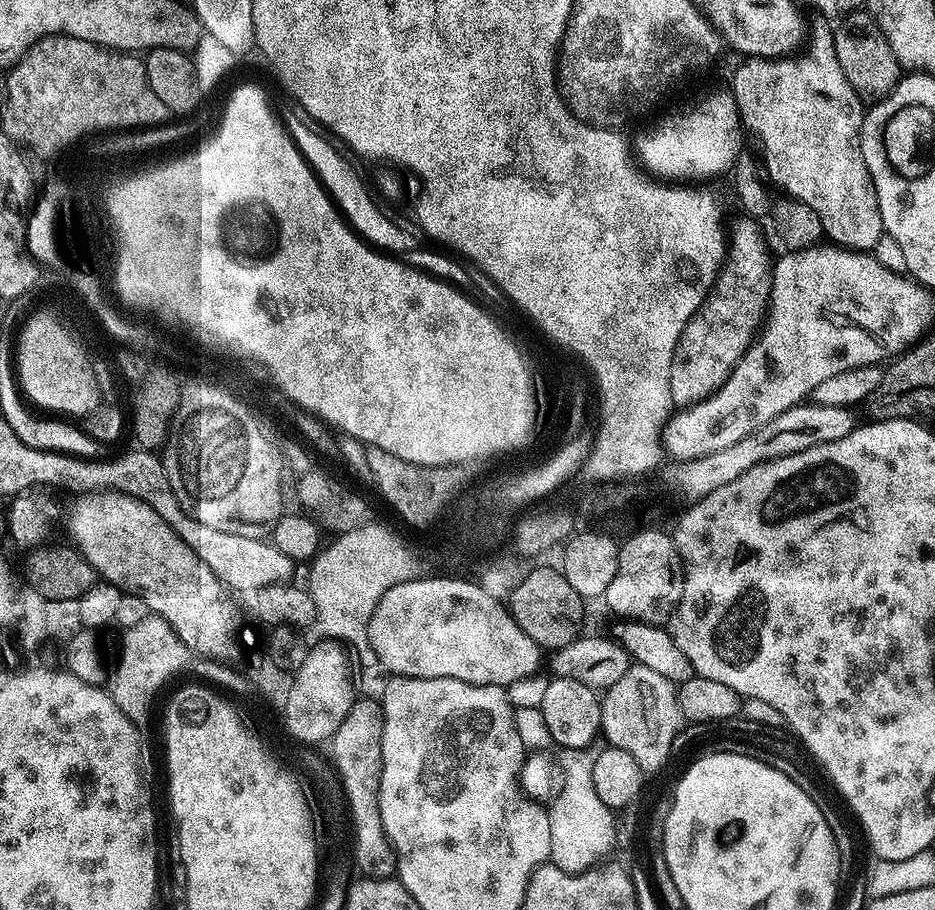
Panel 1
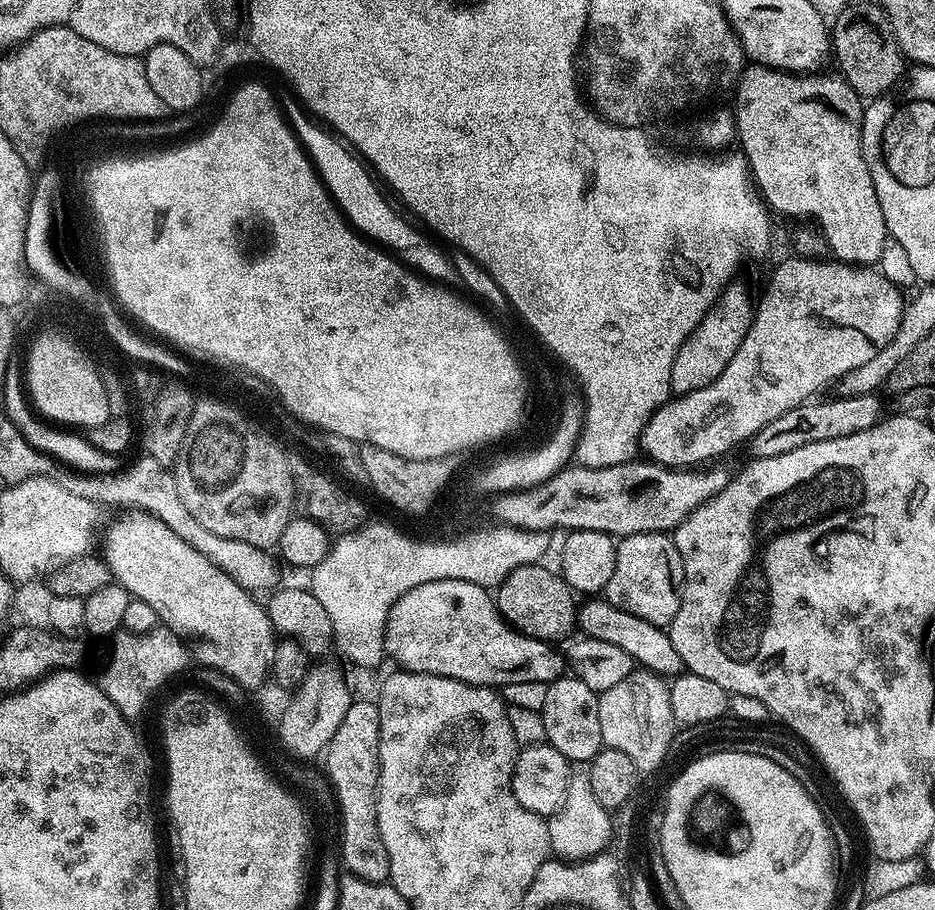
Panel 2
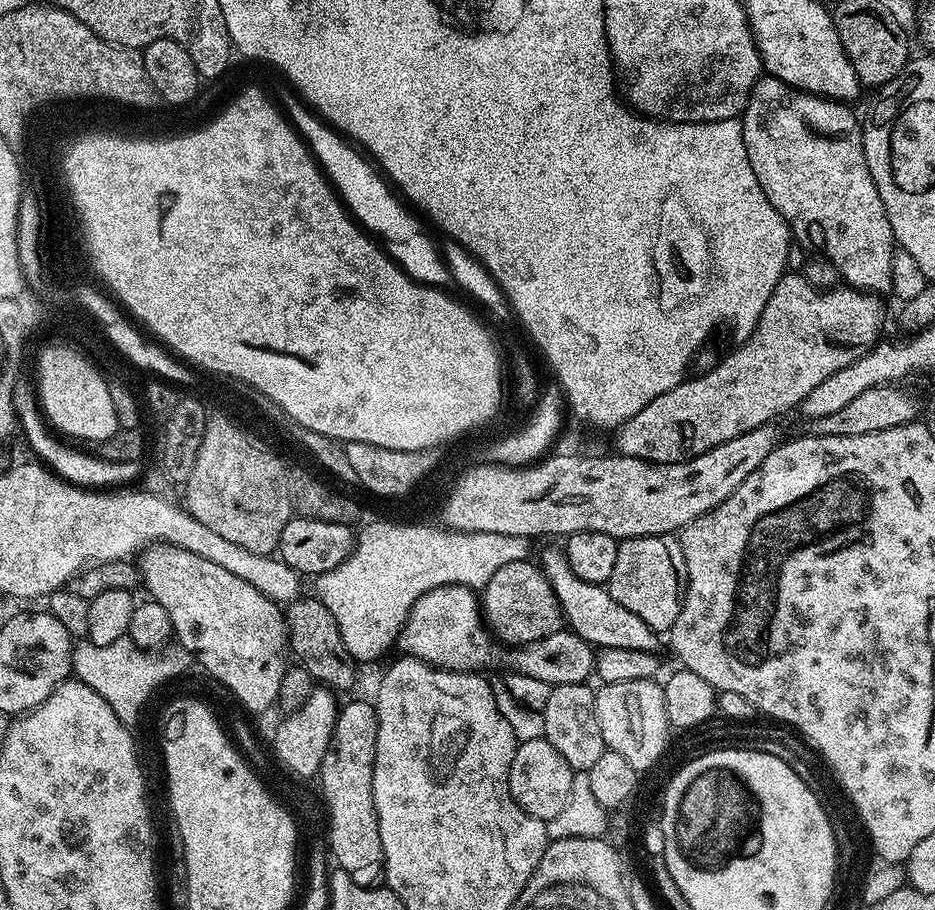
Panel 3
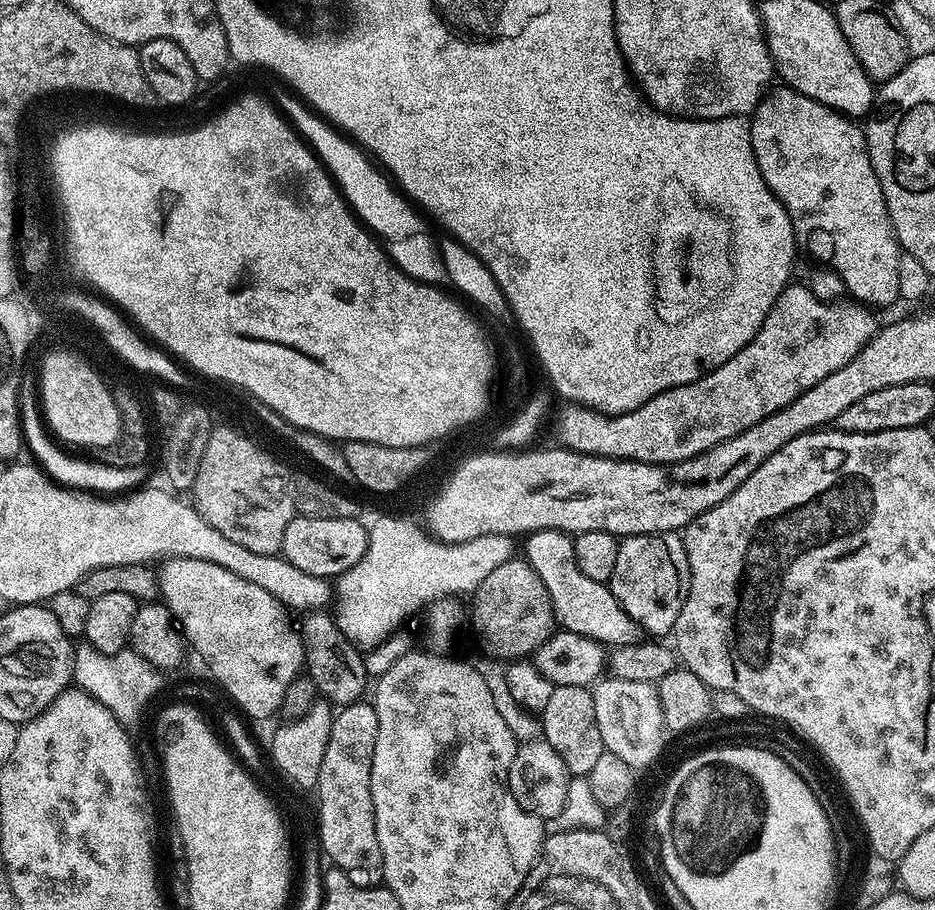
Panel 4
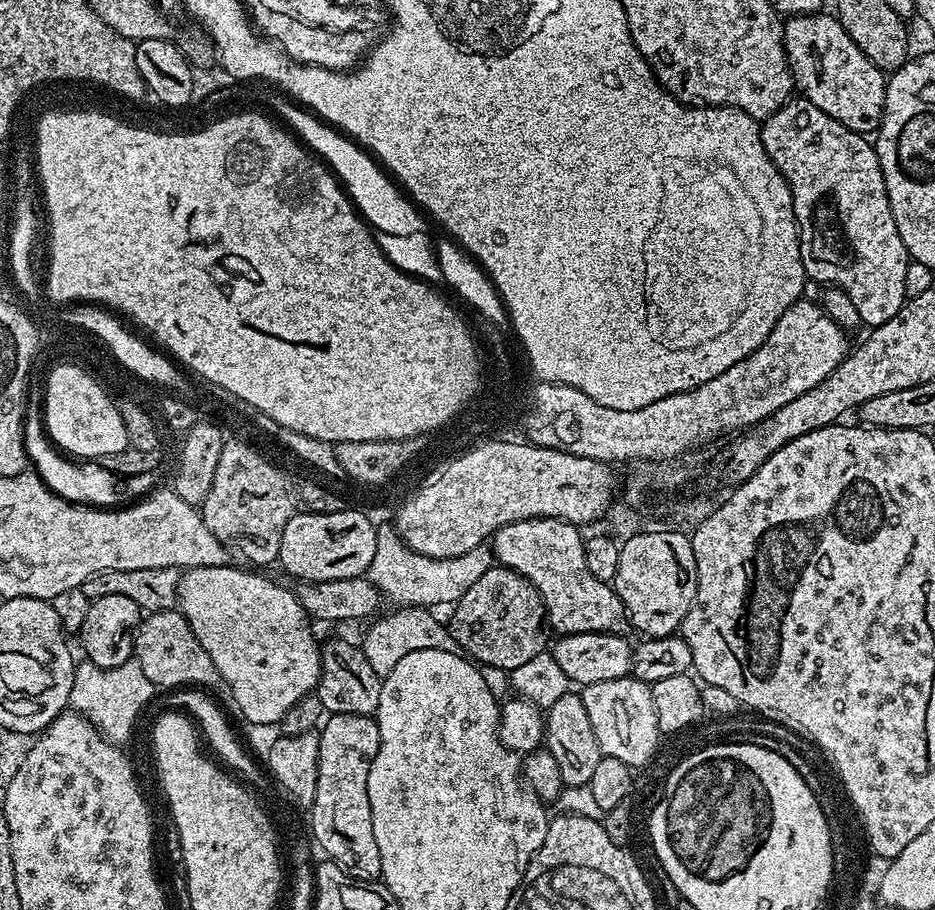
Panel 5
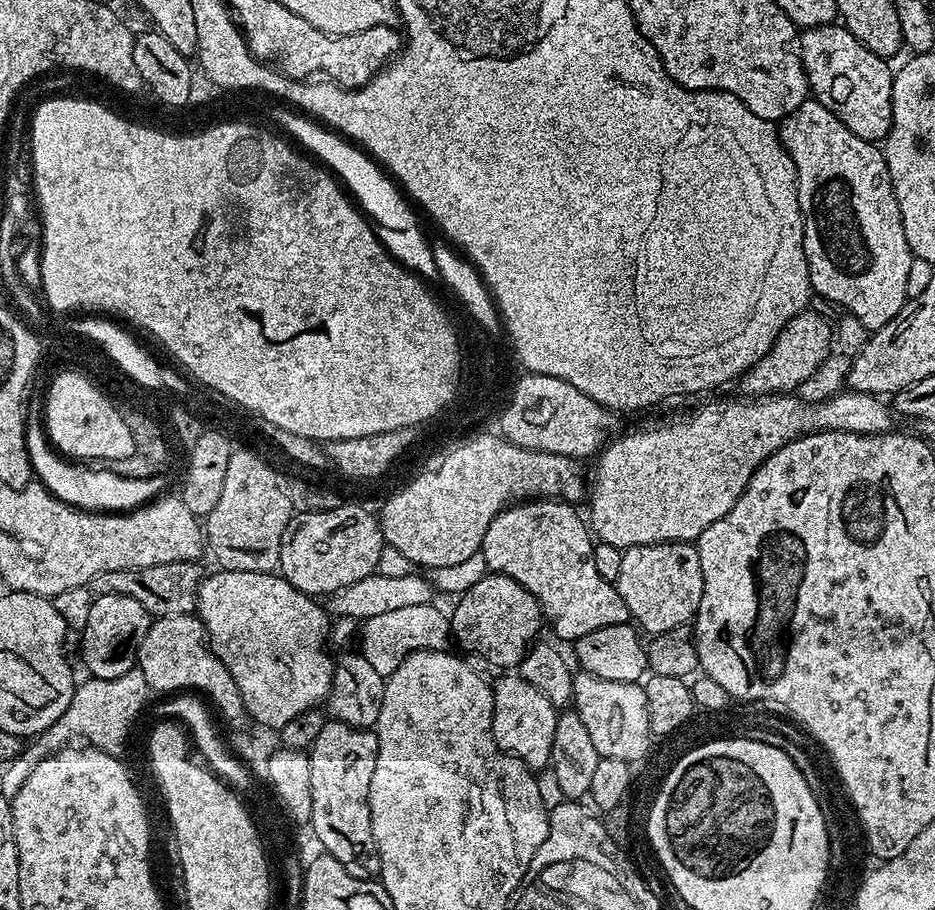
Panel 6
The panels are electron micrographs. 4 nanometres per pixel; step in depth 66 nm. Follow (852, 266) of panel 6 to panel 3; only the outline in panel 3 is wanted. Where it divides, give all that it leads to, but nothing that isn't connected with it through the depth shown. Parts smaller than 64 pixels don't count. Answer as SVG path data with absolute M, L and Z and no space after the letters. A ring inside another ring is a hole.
M767 74L761 75L760 81L754 86L754 90L748 99L748 105L742 113L742 123L744 126L744 141L746 142L746 154L750 158L750 166L754 166L754 174L774 210L784 216L791 235L797 241L808 239L813 244L813 249L819 250L839 272L839 279L849 288L858 288L861 292L871 292L873 294L888 294L892 290L892 275L890 266L892 265L892 254L894 251L894 241L892 238L892 227L890 218L886 214L886 206L882 206L882 198L878 194L878 186L874 186L874 178L870 178L870 166L866 166L866 154L864 153L864 133L861 121L856 121L856 116L851 112L847 103L838 100L829 100L826 96L815 96L809 92L800 92L792 88L789 84L784 84L775 76Z

